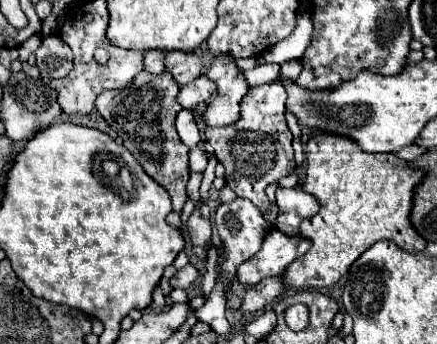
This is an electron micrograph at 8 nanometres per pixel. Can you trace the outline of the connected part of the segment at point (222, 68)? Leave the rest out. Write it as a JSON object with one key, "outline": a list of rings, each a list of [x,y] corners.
{"outline":[[[214,57],[206,73],[218,85],[218,97],[214,97],[204,111],[206,125],[230,125],[240,117],[240,99],[246,95],[248,81],[244,71],[238,69],[236,57]]]}

